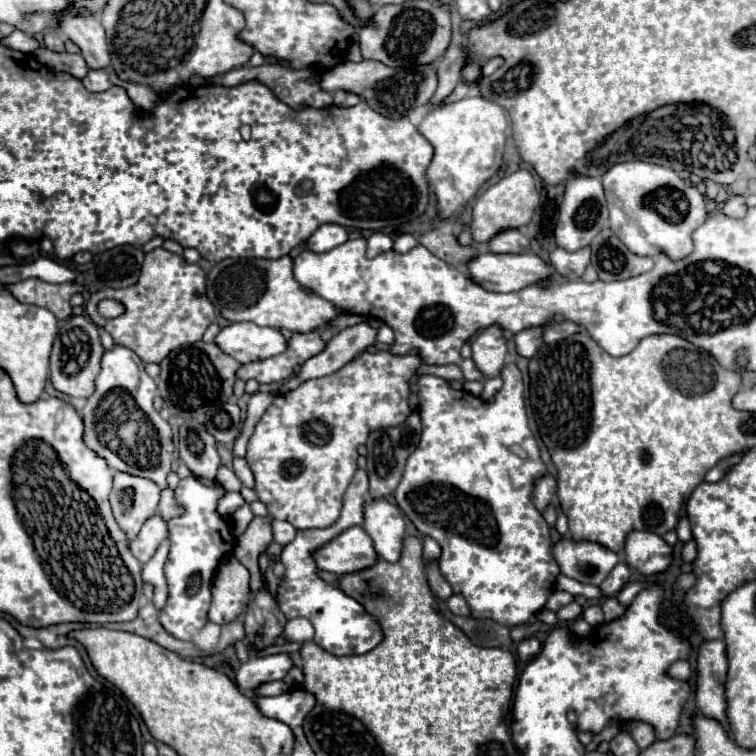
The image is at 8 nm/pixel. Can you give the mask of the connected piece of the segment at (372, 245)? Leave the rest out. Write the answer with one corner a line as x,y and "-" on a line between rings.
376,232
368,238
368,250
366,250
368,258
374,258
374,256
386,252
386,250
392,250
392,238
390,236

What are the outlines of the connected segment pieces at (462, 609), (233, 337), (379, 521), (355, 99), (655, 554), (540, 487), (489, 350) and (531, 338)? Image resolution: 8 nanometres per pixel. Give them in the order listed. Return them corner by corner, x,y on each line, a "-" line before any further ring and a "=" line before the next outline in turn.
452,594
452,596
446,600
446,606
448,606
448,610
450,610
452,614
458,614
458,616
470,616
468,604
466,604
464,596
460,596
460,594
=
236,322
220,330
214,340
228,356
240,364
266,360
286,352
288,340
276,328
262,328
254,322
=
386,498
366,500
362,528
372,538
378,556
382,556
384,560
398,560
400,558
400,548
402,548
402,540
404,540
404,518
402,518
400,508
396,504
390,504
=
336,90
334,92
334,104
336,106
354,106
358,104
362,98
354,92
346,92
346,90
=
634,530
626,536
624,562
644,576
658,574
670,566
672,546
668,546
658,534
=
546,474
546,476
540,476
536,478
534,482
534,492
532,492
532,502
536,504
536,508
542,512
554,498
556,494
556,478
=
492,324
472,338
472,360
486,378
500,374
504,358
506,358
506,338
502,326
=
544,326
540,328
530,328
530,330
524,330
524,332
518,332
516,334
516,352
524,358
532,358
536,354
536,348
542,344
542,330

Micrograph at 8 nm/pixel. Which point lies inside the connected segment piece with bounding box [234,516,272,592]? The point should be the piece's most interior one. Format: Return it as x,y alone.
258,535

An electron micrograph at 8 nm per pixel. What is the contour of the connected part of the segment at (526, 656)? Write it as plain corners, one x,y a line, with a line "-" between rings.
524,638
520,644
518,644
518,658
522,662
530,662
538,656
540,652
540,642
536,638

